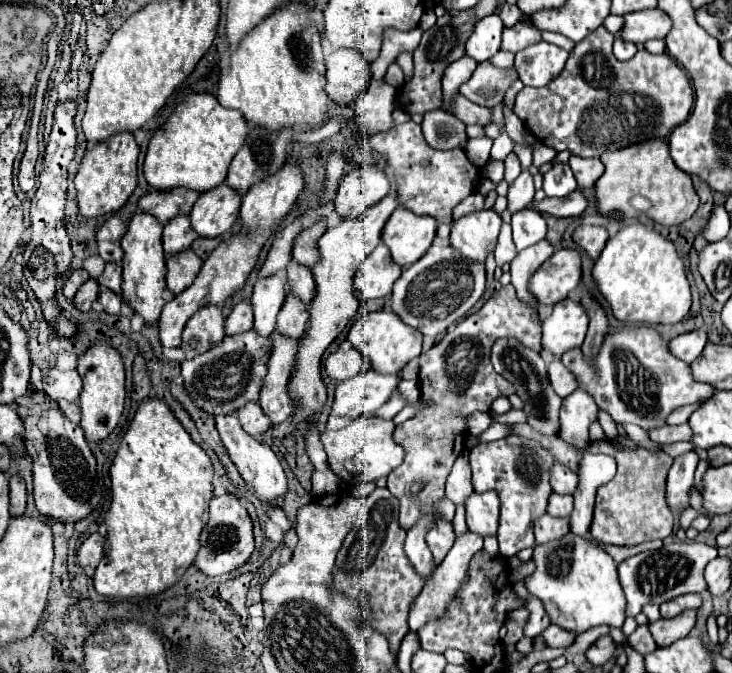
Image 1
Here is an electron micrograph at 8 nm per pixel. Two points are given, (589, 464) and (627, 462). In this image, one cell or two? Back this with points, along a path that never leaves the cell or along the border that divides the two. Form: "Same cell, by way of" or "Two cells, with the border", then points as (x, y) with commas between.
Two cells, with the border (587, 450), (592, 454), (610, 455), (614, 457), (618, 465), (616, 476), (597, 490), (589, 536)

